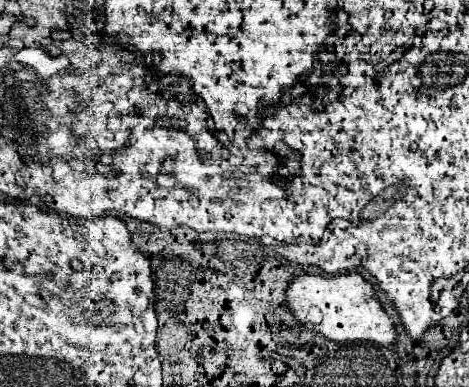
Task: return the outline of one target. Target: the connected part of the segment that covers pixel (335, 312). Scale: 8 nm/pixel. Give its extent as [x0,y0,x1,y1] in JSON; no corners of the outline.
[285,274,397,346]

